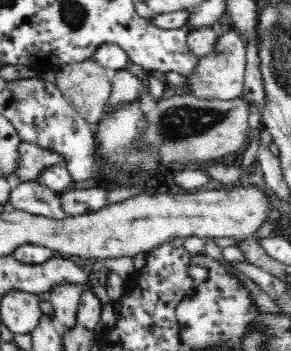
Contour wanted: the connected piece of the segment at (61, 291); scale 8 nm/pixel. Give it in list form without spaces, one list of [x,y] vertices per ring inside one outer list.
[[[65,283],[55,285],[50,292],[49,301],[54,309],[54,316],[63,325],[64,331],[77,325],[77,309],[79,307],[81,294],[86,290],[85,285]]]

